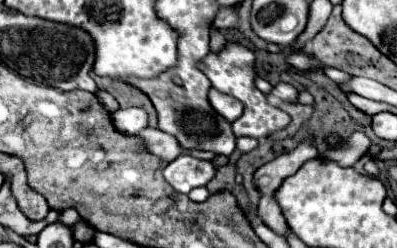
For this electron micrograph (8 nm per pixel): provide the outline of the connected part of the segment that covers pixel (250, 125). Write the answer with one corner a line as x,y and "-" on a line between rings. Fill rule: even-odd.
228,41
218,53
210,51
200,61
198,67
206,73
206,77
210,79
214,89
242,101
242,105
244,105
243,113
240,118
232,123
232,130
237,138
254,137
254,139
260,139
260,137
266,137
266,135
270,135
274,131
280,131
280,129
290,125
290,115
284,113
282,109
276,109
274,105
270,105
266,95
254,85
254,79
256,79
254,53
248,47
244,47
242,43

